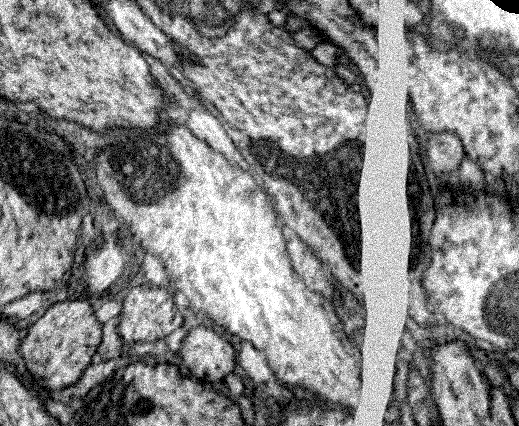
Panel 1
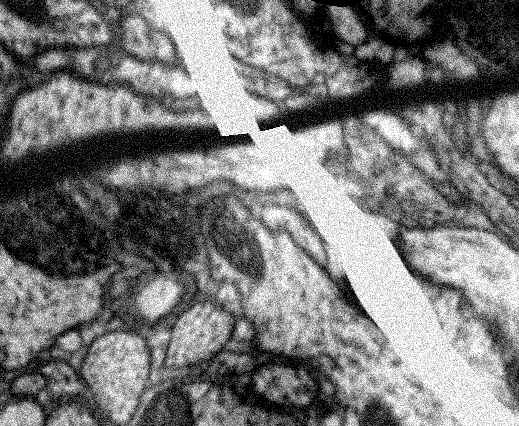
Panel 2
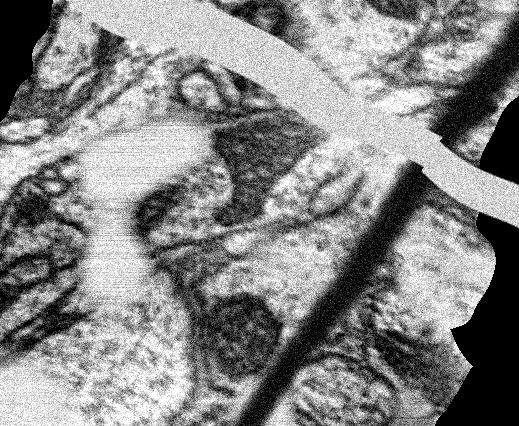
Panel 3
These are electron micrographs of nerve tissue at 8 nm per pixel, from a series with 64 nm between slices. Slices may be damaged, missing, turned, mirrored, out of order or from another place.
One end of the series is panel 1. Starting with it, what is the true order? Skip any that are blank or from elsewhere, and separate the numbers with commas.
1, 3, 2

